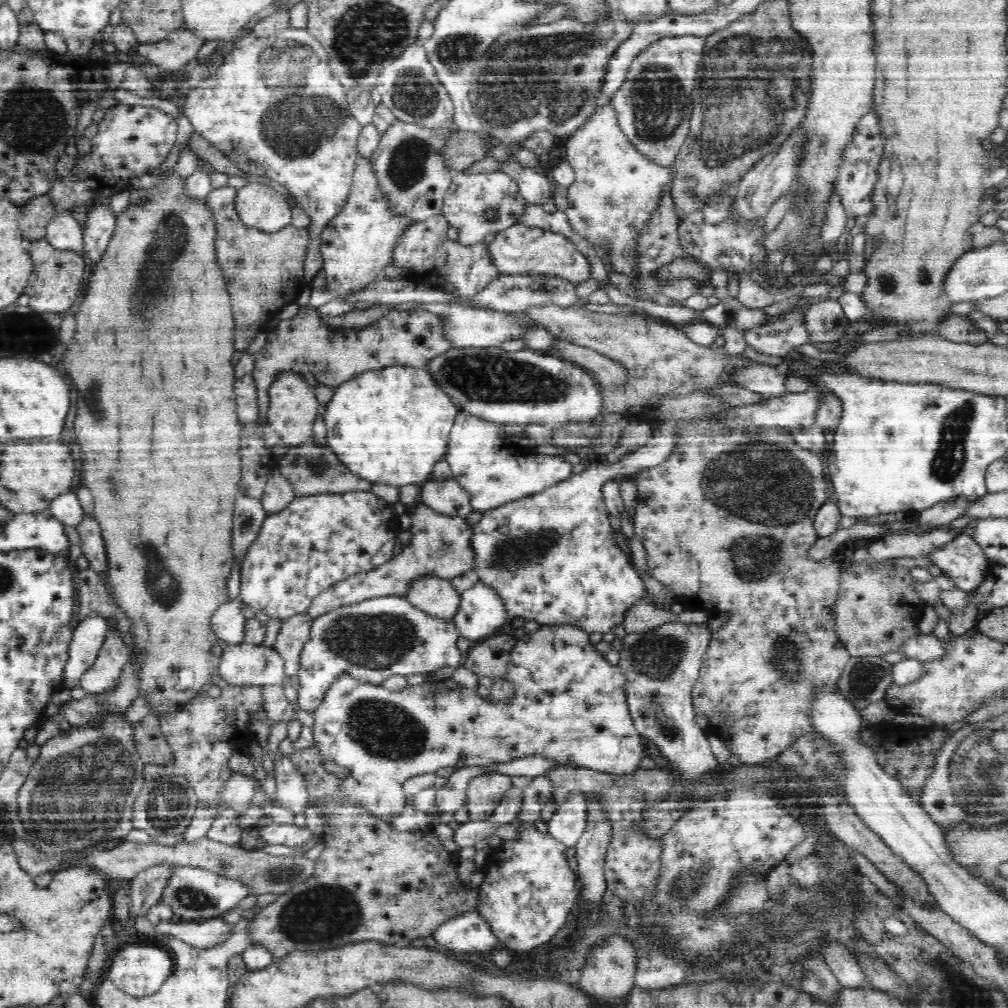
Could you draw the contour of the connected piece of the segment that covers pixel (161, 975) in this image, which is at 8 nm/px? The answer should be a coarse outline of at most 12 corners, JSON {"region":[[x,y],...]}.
{"region":[[128,943],[104,979],[150,996],[174,974],[167,949]]}

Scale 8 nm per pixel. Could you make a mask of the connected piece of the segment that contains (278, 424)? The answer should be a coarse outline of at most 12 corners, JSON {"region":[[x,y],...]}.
{"region":[[278,374],[266,410],[286,447],[312,443],[318,401],[296,374]]}

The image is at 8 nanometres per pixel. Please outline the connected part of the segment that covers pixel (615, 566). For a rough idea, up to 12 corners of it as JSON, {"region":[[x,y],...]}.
{"region":[[671,430],[474,525],[509,621],[604,634],[648,598],[602,488]]}

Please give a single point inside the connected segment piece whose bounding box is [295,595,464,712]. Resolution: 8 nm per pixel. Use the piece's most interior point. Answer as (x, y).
(371, 641)

